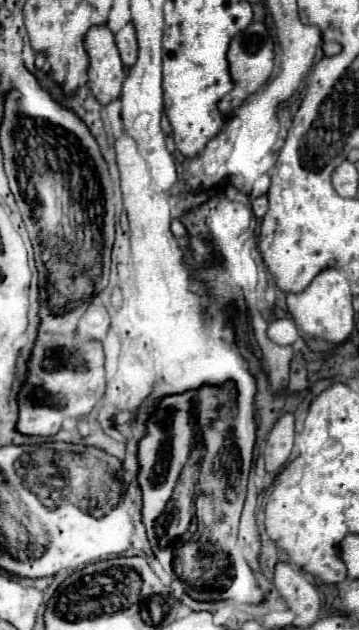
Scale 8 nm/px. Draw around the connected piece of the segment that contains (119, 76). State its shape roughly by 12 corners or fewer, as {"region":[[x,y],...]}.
{"region":[[106,25],[84,37],[88,87],[106,105],[120,97],[124,71]]}

